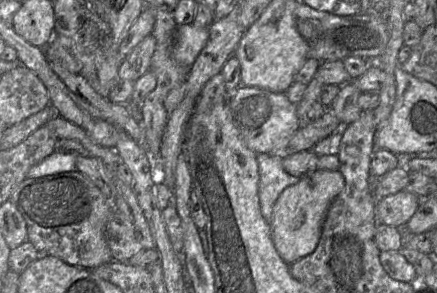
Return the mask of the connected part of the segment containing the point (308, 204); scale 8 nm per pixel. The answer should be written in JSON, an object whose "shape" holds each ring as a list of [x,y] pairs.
{"shape":[[[316,169],[302,176],[296,184],[286,187],[279,195],[273,207],[270,227],[275,249],[288,265],[315,250],[328,208],[344,186],[345,179],[340,170]]]}

